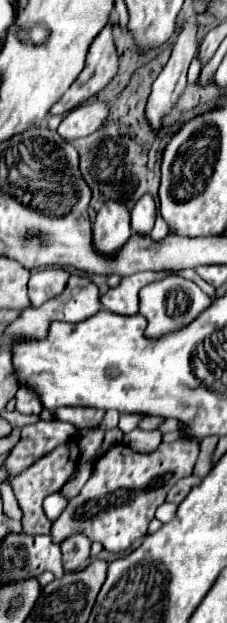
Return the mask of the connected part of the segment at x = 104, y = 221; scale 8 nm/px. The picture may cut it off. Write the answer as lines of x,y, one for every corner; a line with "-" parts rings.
116,199
106,201
94,221
94,247
104,255
112,255
128,241
130,235
130,211
126,203

